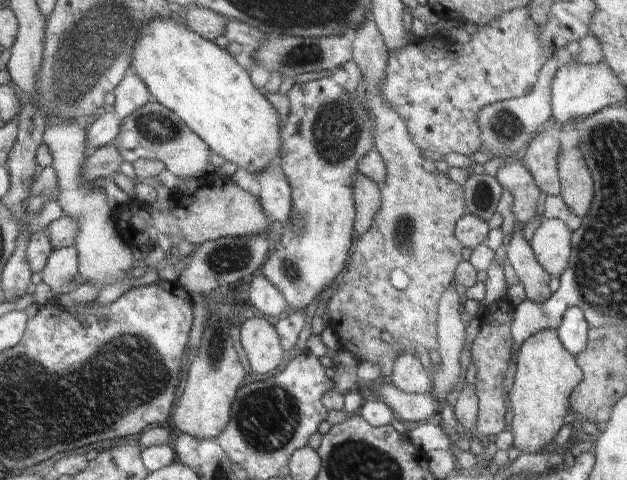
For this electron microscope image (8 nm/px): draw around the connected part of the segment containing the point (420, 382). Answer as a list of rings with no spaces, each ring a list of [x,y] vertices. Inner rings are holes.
[[[401,351],[396,356],[389,380],[406,393],[429,393],[432,390],[432,373],[409,351]]]

